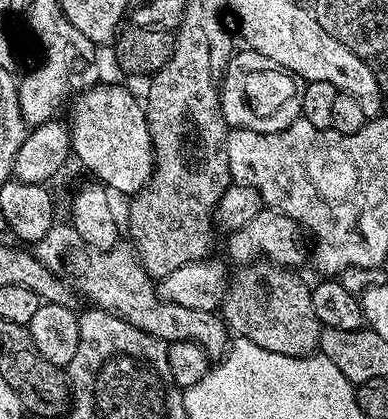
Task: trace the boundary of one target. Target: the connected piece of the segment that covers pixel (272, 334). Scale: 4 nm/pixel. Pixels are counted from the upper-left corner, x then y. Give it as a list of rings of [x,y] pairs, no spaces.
[[[247,263],[239,274],[232,276],[229,288],[221,306],[221,316],[232,334],[257,343],[257,347],[265,347],[265,351],[273,351],[277,355],[290,357],[309,357],[319,348],[321,326],[317,319],[317,311],[313,311],[311,289],[290,268],[274,263]]]

